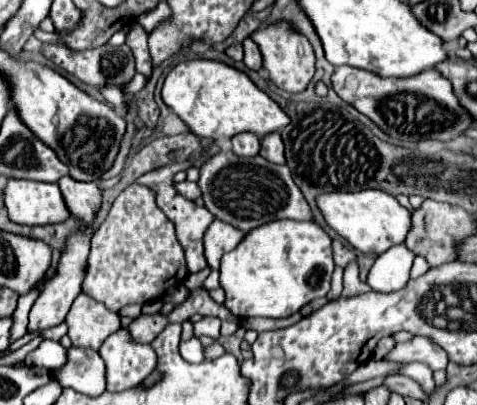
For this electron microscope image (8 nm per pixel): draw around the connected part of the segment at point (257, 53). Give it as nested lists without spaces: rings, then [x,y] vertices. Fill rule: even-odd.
[[[247,38],[245,42],[243,42],[243,48],[245,48],[245,58],[243,58],[243,62],[245,62],[245,66],[249,68],[249,70],[255,70],[255,72],[259,72],[261,70],[261,50],[257,48],[257,44],[251,40],[251,38]]]

